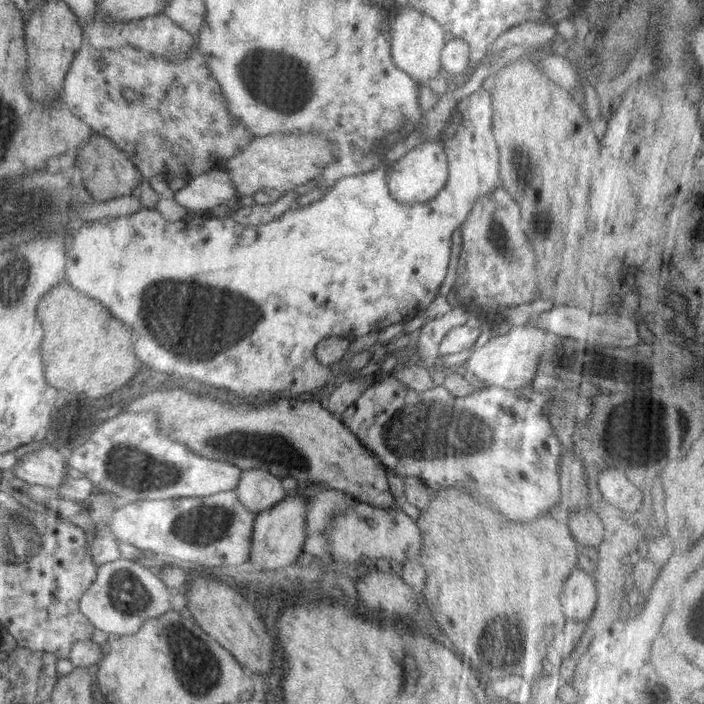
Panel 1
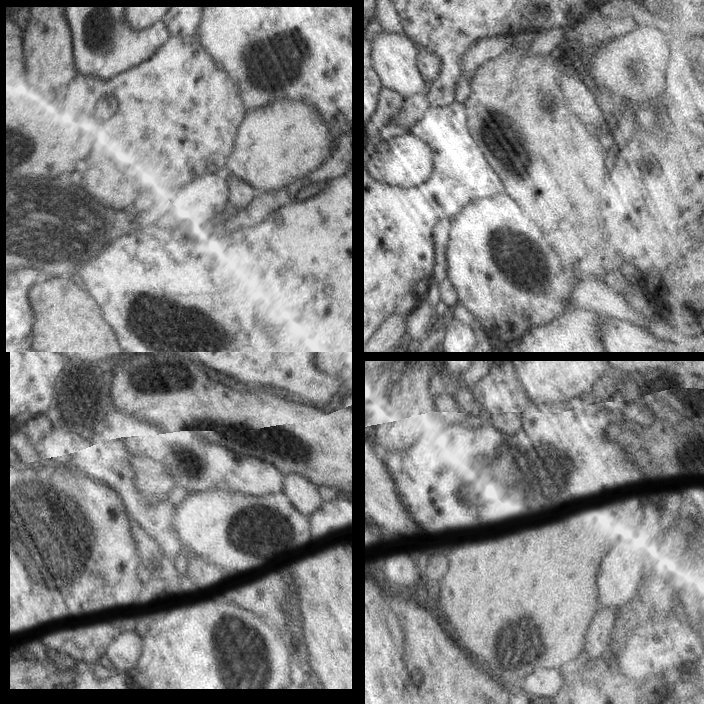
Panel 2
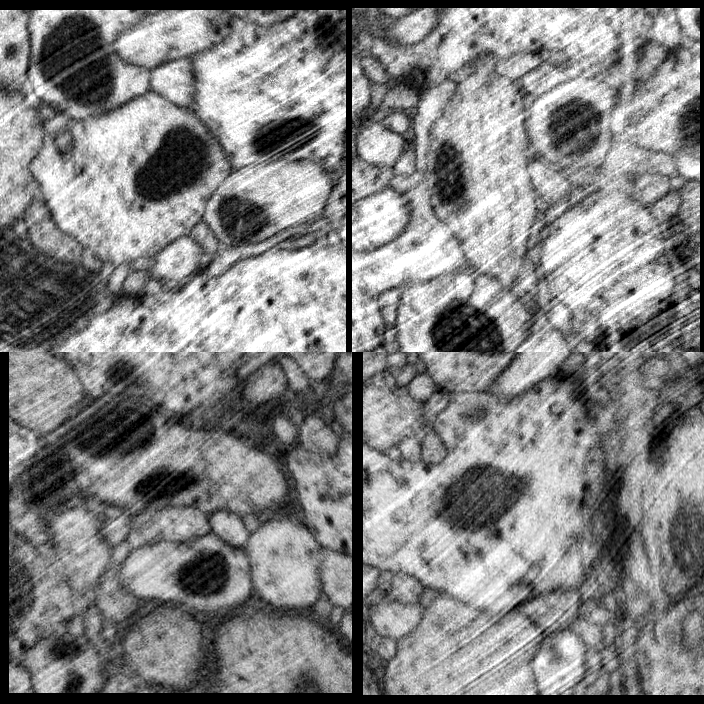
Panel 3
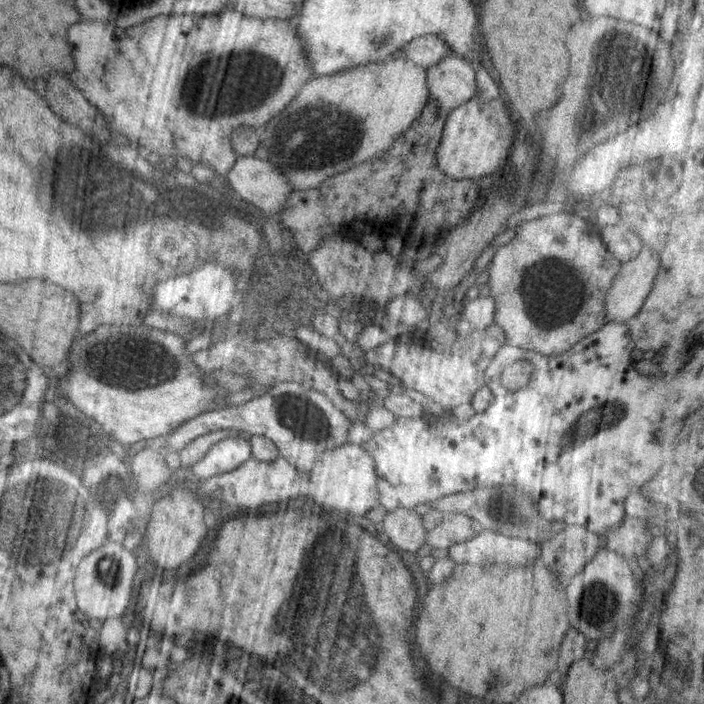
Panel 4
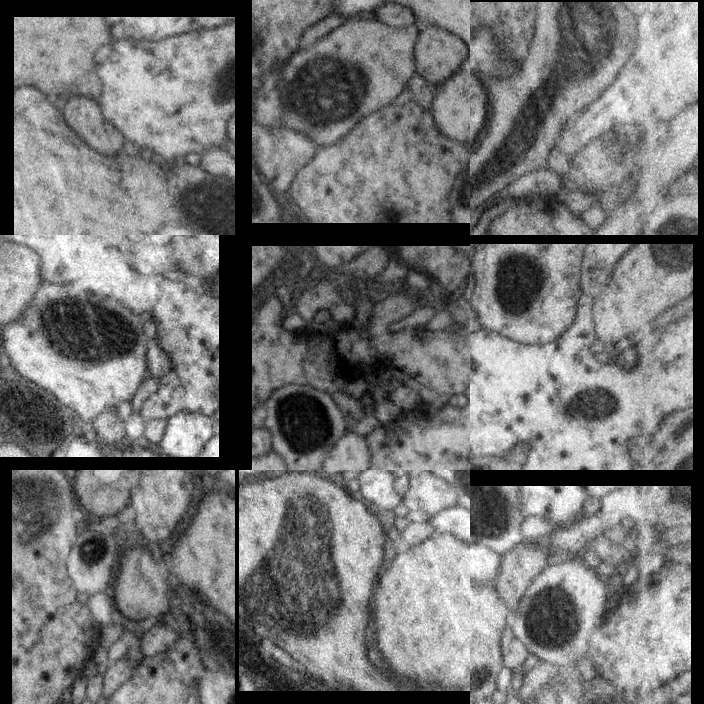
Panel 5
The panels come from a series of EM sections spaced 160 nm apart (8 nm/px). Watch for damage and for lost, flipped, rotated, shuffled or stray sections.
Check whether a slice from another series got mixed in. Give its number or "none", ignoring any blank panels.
none

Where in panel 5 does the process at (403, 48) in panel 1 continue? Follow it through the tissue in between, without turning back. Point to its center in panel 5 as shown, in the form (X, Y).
(437, 55)

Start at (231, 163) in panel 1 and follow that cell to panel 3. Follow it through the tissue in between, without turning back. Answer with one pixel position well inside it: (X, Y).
(257, 201)

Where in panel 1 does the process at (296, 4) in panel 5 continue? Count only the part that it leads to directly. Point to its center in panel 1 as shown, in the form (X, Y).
(182, 124)

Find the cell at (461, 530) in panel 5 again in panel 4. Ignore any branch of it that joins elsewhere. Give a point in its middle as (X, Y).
(488, 548)

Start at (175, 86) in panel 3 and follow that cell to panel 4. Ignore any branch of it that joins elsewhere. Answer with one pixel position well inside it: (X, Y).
(273, 2)

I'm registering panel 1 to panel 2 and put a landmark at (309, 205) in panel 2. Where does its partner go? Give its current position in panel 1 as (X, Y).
(336, 203)

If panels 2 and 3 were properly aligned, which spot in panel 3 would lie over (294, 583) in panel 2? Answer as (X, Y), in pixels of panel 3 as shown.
(243, 677)

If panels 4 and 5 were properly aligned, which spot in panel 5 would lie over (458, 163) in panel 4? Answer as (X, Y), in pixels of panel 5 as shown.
(444, 129)

